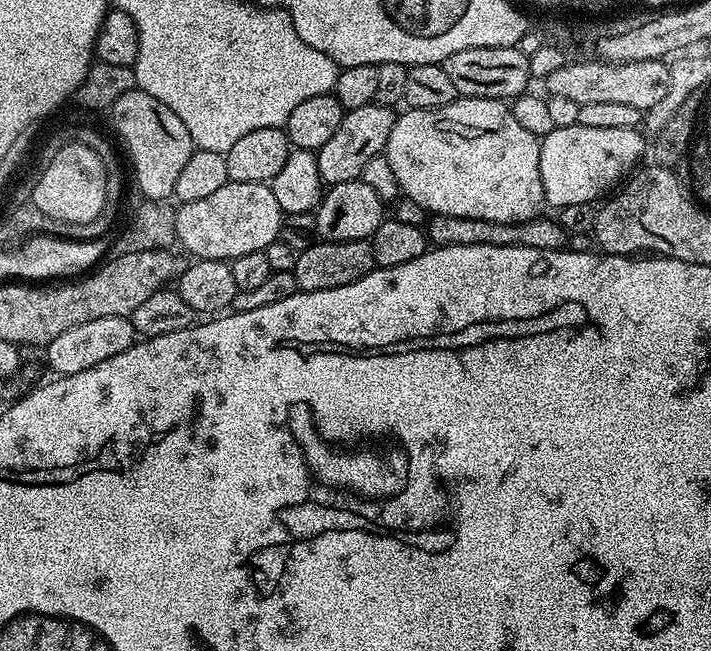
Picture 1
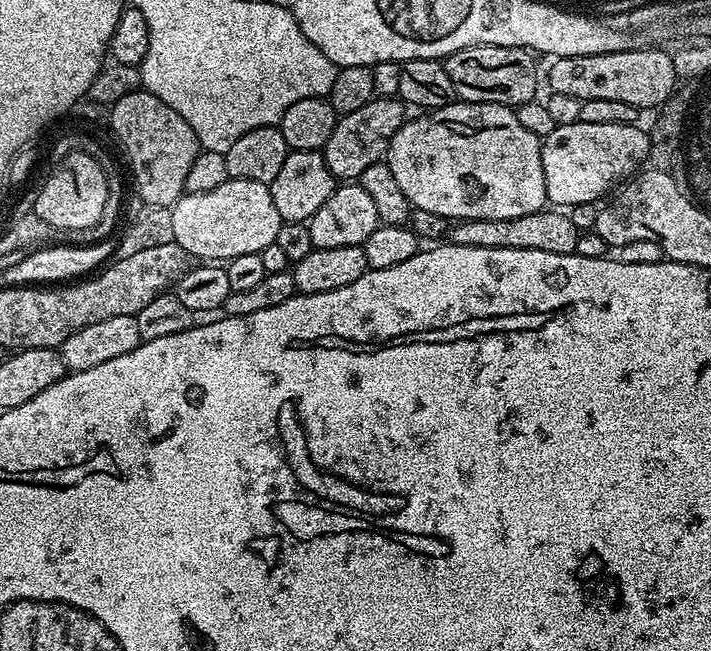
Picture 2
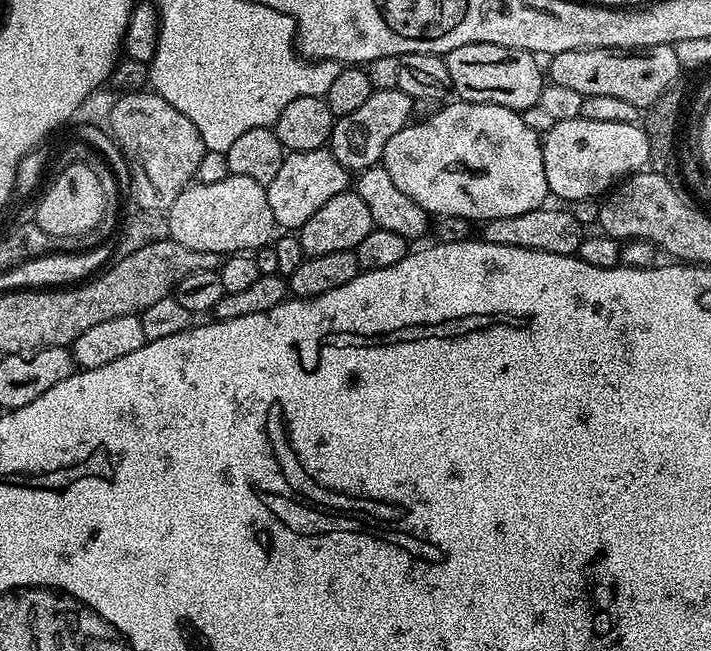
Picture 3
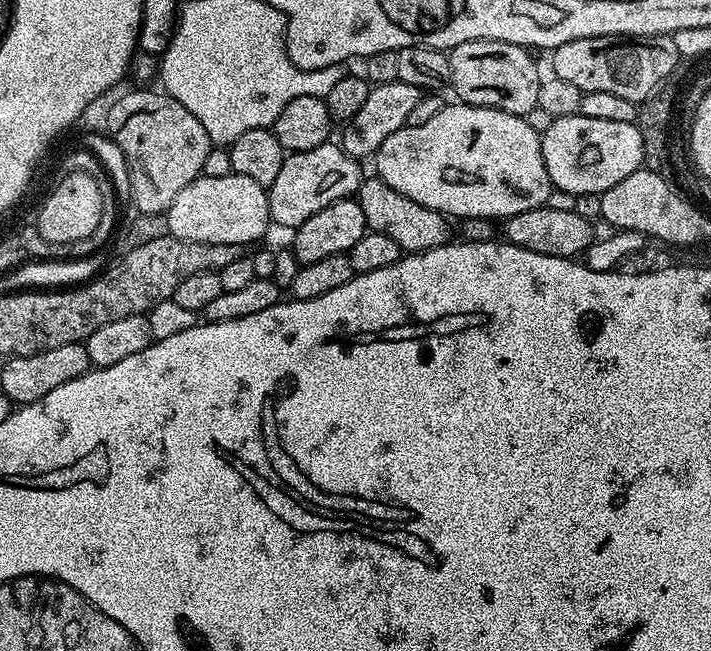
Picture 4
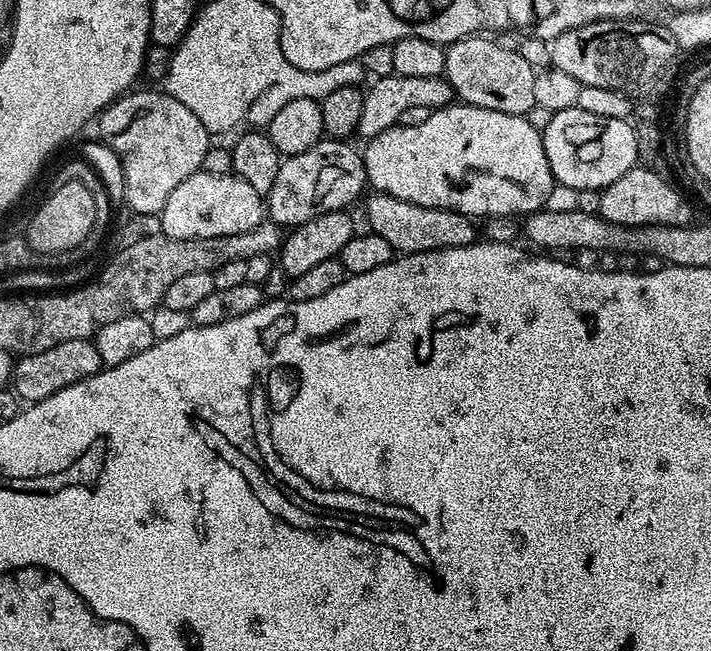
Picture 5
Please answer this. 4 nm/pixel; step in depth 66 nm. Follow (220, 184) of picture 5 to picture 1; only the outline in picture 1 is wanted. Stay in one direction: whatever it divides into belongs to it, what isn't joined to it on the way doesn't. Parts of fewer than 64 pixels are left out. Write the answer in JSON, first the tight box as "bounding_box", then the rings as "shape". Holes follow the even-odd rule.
{"bounding_box":[175,182,285,261],"shape":[[[229,182],[210,194],[201,198],[199,202],[186,202],[175,209],[176,213],[176,239],[179,247],[182,246],[189,252],[189,257],[197,260],[226,260],[232,261],[242,254],[262,252],[270,242],[280,239],[280,224],[285,213],[278,206],[278,198],[274,198],[268,184],[255,184],[254,182]]]}

